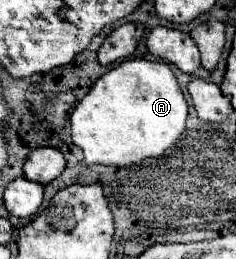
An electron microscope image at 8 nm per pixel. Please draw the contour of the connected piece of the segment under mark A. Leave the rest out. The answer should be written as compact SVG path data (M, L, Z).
M129 59L115 65L103 77L97 79L91 91L75 105L69 121L71 121L73 143L85 153L87 165L99 163L99 165L111 165L111 167L123 169L123 167L133 167L135 163L141 163L145 159L161 157L169 147L175 145L175 141L185 131L187 101L167 63L147 61L147 59Z

